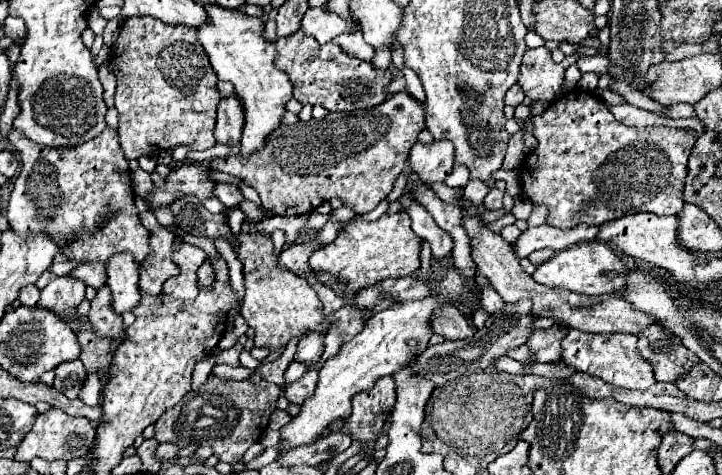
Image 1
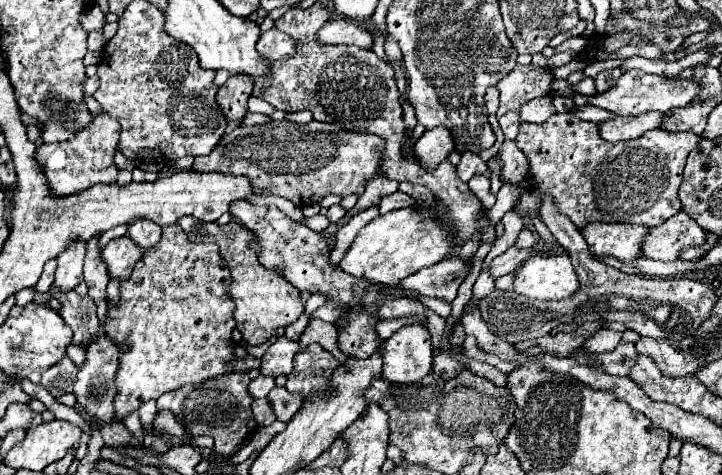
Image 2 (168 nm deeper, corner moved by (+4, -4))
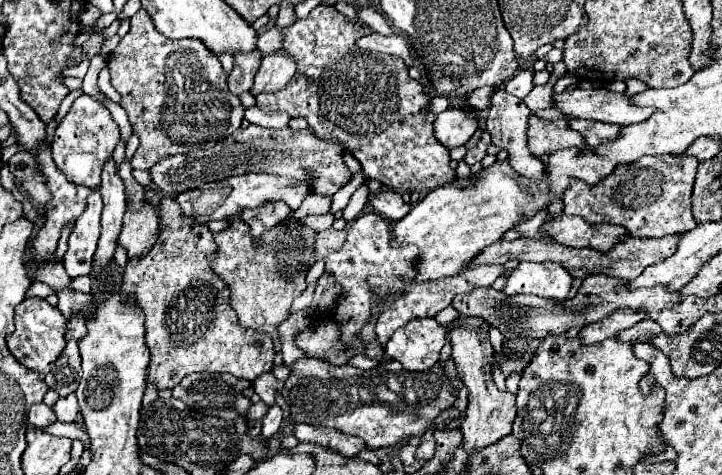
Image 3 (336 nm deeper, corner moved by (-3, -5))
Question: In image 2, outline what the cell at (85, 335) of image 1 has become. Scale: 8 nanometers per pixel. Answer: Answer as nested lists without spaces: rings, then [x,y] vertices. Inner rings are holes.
[[[70,291],[68,295],[56,295],[56,299],[62,303],[60,317],[74,331],[74,345],[86,347],[92,343],[100,331],[96,305],[92,299],[88,295],[80,297],[76,291]]]

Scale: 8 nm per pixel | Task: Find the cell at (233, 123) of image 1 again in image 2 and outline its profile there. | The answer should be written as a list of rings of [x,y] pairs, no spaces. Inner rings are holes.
[[[230,77],[216,93],[216,103],[224,111],[228,121],[242,119],[248,113],[248,97],[252,95],[252,83],[248,79]]]

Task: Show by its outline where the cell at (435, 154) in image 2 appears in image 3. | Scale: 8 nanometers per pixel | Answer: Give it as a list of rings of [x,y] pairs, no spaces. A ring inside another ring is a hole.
[[[449,106],[435,120],[435,138],[451,150],[451,148],[463,146],[477,128],[479,128],[477,110],[471,112],[465,108]]]

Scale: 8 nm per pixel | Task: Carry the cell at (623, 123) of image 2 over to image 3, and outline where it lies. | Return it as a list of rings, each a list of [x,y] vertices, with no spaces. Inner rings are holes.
[[[569,120],[567,126],[575,132],[579,132],[589,146],[599,146],[603,140],[615,140],[615,132],[619,132],[621,126],[617,124],[603,124],[593,120]]]

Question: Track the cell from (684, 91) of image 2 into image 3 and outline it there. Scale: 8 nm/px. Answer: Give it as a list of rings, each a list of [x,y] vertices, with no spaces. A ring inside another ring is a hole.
[[[607,88],[599,90],[565,90],[553,94],[553,106],[567,118],[585,118],[609,124],[633,124],[643,122],[651,116],[653,108],[639,108],[631,104],[631,98],[625,94],[609,92]]]

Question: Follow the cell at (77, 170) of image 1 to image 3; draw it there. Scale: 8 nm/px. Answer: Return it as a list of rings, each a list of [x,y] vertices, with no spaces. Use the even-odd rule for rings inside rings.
[[[83,94],[73,102],[69,114],[55,130],[53,160],[57,168],[67,176],[67,180],[87,188],[97,188],[101,180],[101,168],[113,156],[119,138],[119,126],[113,122],[109,110],[93,96]]]

